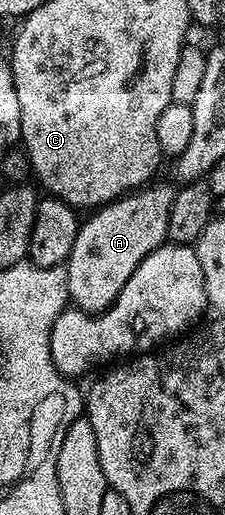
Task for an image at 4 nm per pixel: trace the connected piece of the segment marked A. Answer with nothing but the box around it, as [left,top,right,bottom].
[65,196,171,321]

